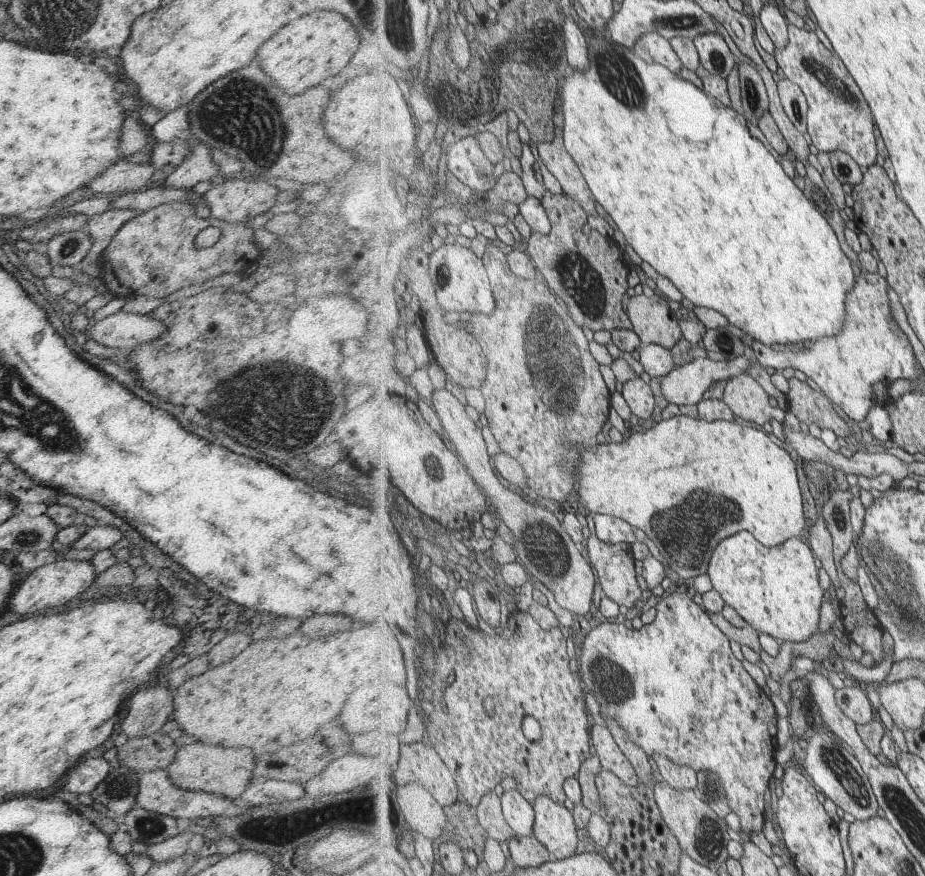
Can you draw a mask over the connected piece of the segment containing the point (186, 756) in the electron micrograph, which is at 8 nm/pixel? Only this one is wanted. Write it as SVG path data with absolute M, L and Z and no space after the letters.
M189 744L189 746L181 746L165 770L173 784L180 789L213 793L233 801L238 796L243 796L243 792L251 785L249 778L251 778L253 764L254 760L249 748L223 748L223 746L211 744Z

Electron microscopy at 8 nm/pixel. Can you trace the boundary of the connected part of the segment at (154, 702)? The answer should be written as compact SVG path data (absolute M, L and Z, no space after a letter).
M163 686L141 688L129 700L127 714L120 725L122 740L158 733L173 712L171 694Z

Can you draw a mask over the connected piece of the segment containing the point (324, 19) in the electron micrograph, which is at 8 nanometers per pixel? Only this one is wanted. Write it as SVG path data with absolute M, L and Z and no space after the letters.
M321 10L309 16L301 16L295 22L279 28L269 40L259 46L257 54L263 72L267 72L281 90L299 94L335 76L347 64L347 60L351 60L357 46L359 34L353 24L337 12Z

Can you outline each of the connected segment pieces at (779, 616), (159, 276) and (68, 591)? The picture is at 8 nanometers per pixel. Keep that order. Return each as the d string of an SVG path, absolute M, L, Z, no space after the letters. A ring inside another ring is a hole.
M741 531L731 538L726 538L716 548L708 576L714 590L719 592L725 603L760 633L766 633L779 642L789 640L789 642L805 643L819 632L825 590L819 582L819 568L815 562L815 554L805 537L791 537L783 545L766 547L751 531Z
M170 202L170 203L164 203L162 205L158 205L154 207L153 209L149 209L145 211L144 213L139 213L132 219L129 219L123 226L119 227L119 230L113 235L113 238L110 240L109 244L105 249L102 250L100 255L101 260L101 275L107 276L109 272L111 272L111 276L115 276L115 278L122 279L122 283L120 281L120 291L123 293L125 291L131 291L133 294L133 297L136 296L145 296L147 298L164 298L167 295L173 293L174 291L180 289L180 288L187 288L192 285L199 286L200 284L204 283L207 280L211 280L214 277L218 277L222 275L223 273L228 273L230 271L244 274L245 269L248 268L248 266L251 264L250 262L253 262L257 260L260 257L260 250L259 248L253 243L253 231L255 229L250 228L250 226L245 226L245 224L229 224L228 222L213 218L211 216L207 218L198 218L195 215L195 206L186 203L186 202ZM207 226L214 226L215 228L218 228L221 231L221 235L218 239L218 241L211 247L208 247L206 249L196 249L193 245L194 238L197 235L198 232L201 232L203 228L207 228Z
M59 558L54 562L45 564L30 571L25 582L9 596L7 608L11 608L15 614L37 614L51 610L53 606L63 606L71 598L75 598L89 588L96 577L93 565L89 561L65 560Z

